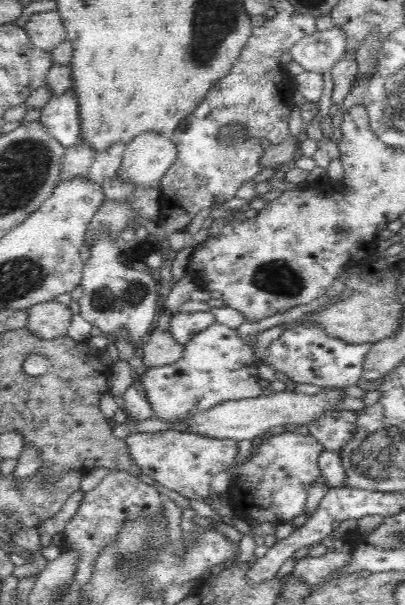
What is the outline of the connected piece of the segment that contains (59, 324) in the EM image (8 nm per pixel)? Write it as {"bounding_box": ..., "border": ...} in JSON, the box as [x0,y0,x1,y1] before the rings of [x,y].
{"bounding_box":[26,300,72,339],"border":[[[56,300],[45,301],[27,309],[26,329],[40,339],[56,339],[69,332],[72,321],[72,306],[65,306]]]}

